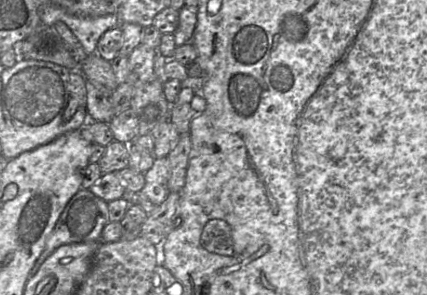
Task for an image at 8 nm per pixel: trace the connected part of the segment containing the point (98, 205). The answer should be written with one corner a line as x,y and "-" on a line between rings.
81,188
67,203
45,248
29,273
34,276
46,258
64,244
101,241
103,228
108,224
108,203
90,189

